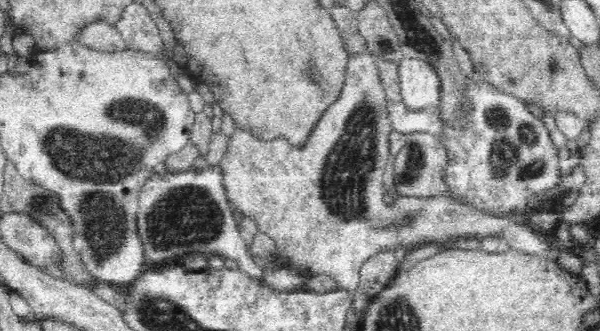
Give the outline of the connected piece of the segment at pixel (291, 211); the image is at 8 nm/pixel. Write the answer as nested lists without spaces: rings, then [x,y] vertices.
[[[367,50],[351,54],[344,91],[337,103],[321,117],[307,147],[291,148],[291,143],[285,139],[265,143],[255,139],[244,129],[236,129],[227,140],[227,150],[215,165],[221,175],[221,188],[225,191],[227,204],[231,204],[241,218],[255,220],[258,231],[273,238],[277,245],[276,262],[305,275],[327,274],[334,278],[338,287],[351,288],[359,280],[360,268],[372,256],[394,253],[399,248],[405,248],[409,252],[417,244],[445,244],[460,236],[478,240],[499,237],[517,251],[530,255],[545,252],[551,246],[551,237],[541,237],[523,223],[445,196],[417,198],[417,210],[413,212],[389,210],[390,204],[385,203],[386,188],[383,178],[386,178],[387,163],[393,157],[390,136],[394,129],[390,101],[375,62],[376,58]]]

